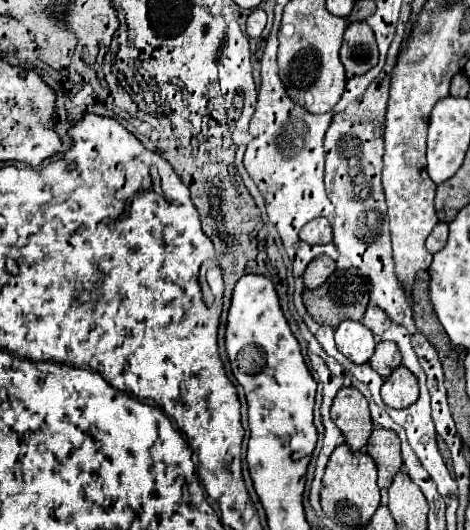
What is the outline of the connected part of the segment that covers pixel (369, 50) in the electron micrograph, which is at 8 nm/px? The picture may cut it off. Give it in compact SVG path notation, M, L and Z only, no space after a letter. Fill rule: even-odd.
M366 21L350 23L344 33L344 45L340 49L340 59L346 67L346 75L362 75L378 63L378 47L374 31Z

